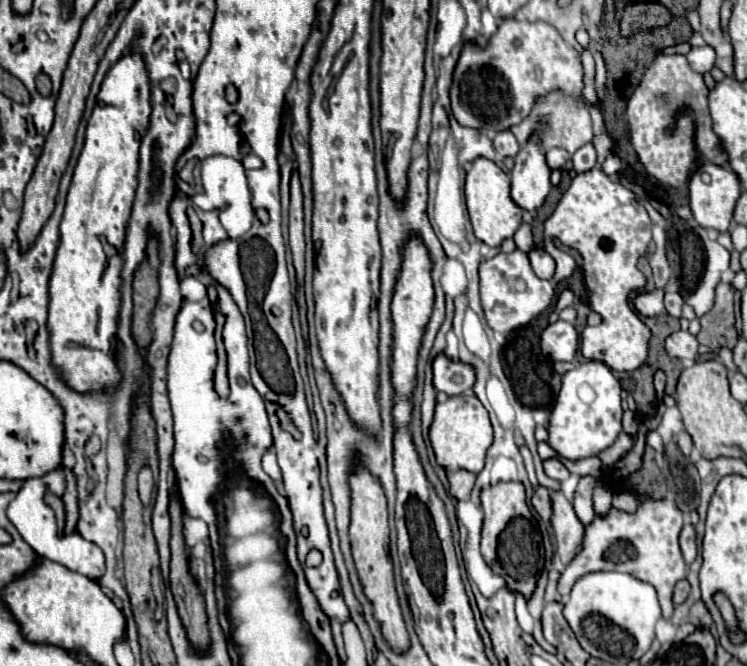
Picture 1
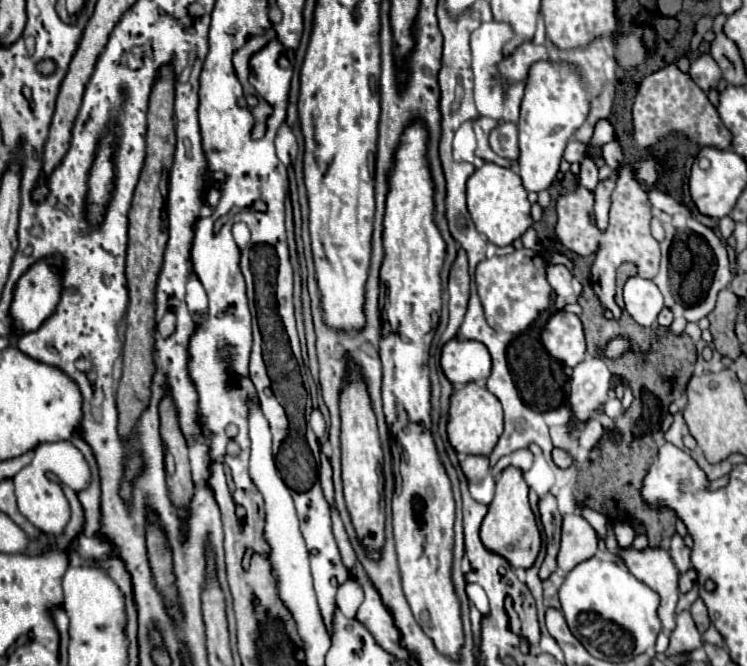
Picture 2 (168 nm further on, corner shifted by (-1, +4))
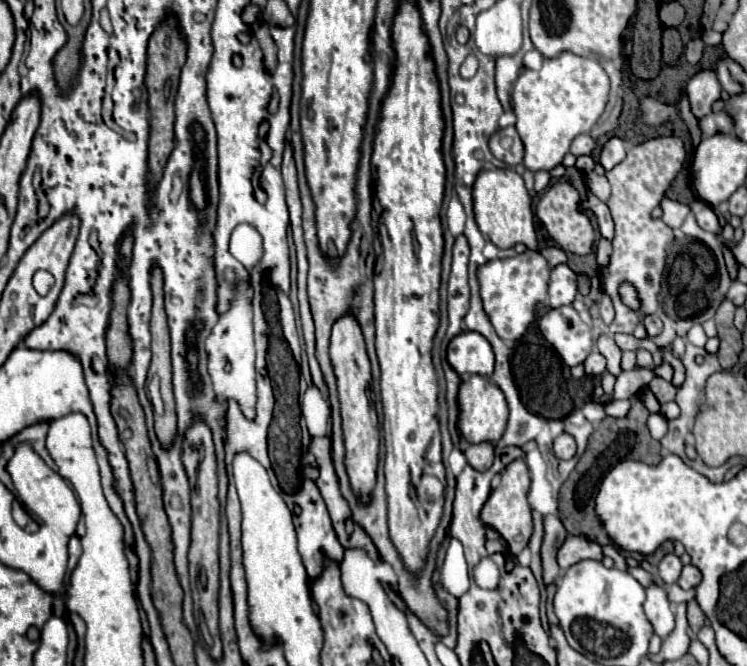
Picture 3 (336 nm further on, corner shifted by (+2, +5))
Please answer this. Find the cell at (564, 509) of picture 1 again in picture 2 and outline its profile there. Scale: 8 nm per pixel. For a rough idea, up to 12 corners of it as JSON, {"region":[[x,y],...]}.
{"region":[[577,514],[563,516],[557,564],[571,572],[597,552],[597,534]]}

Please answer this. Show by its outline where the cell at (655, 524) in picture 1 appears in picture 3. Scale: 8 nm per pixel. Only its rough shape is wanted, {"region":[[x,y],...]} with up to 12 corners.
{"region":[[662,585],[646,589],[644,611],[660,639],[674,629]]}

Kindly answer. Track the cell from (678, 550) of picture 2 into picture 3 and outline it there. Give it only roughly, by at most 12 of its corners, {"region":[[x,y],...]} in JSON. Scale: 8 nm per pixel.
{"region":[[674,553],[658,565],[658,577],[664,585],[676,583],[682,561]]}

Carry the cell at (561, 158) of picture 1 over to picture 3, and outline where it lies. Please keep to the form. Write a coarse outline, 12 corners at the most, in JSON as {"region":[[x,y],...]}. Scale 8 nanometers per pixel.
{"region":[[578,135],[572,141],[570,153],[590,155],[596,141],[590,135]]}

